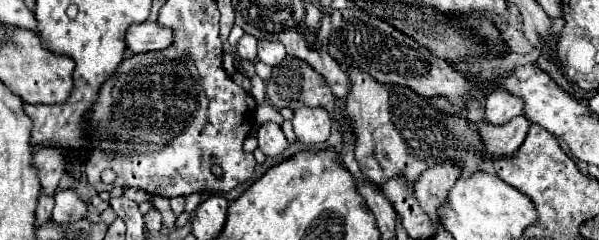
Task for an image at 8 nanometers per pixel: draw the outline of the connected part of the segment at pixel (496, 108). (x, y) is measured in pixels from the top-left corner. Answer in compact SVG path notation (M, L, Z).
M493 91L487 95L485 101L485 115L489 119L489 123L493 125L505 125L509 123L513 117L523 113L523 101L515 95L509 95L505 91Z

